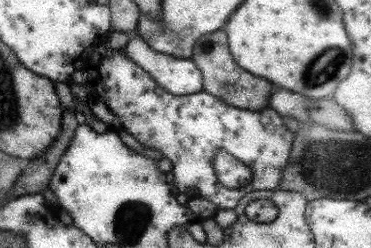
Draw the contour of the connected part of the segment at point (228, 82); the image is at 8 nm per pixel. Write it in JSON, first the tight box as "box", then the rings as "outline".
{"box":[194,26,273,111],"outline":[[[225,26],[213,34],[207,34],[198,39],[194,47],[194,62],[202,77],[205,80],[205,91],[211,95],[218,96],[227,104],[232,104],[238,108],[247,108],[251,111],[259,111],[269,107],[270,97],[273,94],[273,85],[265,79],[259,79],[247,71],[243,71],[231,57],[229,47],[227,47],[227,33]]]}

